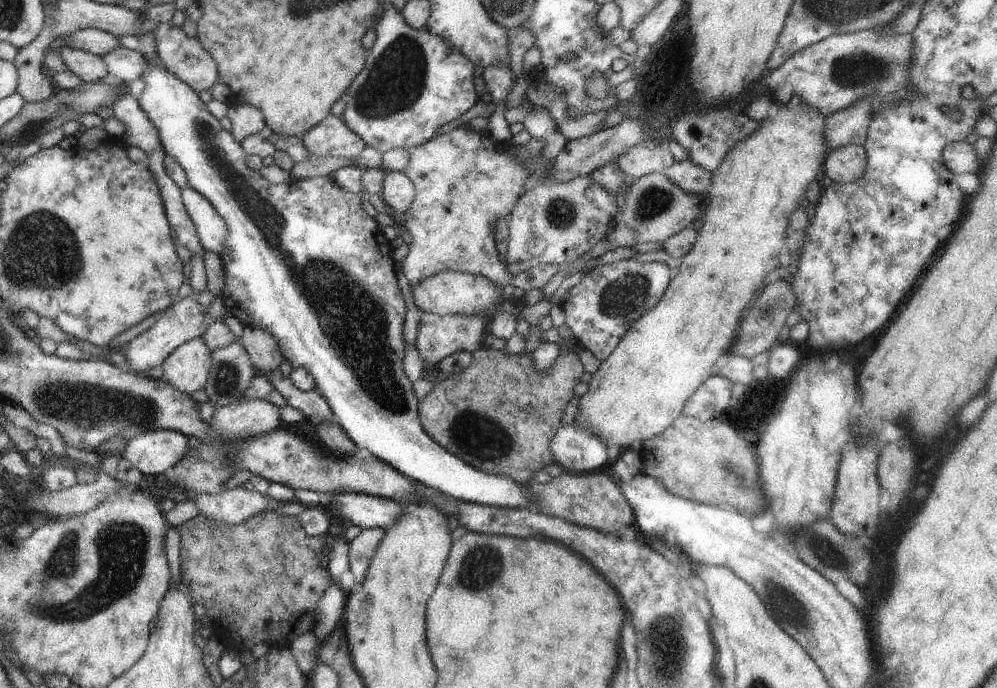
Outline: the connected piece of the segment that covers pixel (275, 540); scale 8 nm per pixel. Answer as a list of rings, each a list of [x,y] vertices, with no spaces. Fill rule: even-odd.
[[[273,510],[259,512],[239,524],[208,522],[196,515],[178,525],[176,532],[180,537],[180,582],[188,588],[190,602],[203,605],[213,637],[227,650],[246,656],[252,646],[260,643],[268,648],[288,647],[293,639],[312,630],[317,602],[332,581],[319,563],[323,536],[307,536],[295,516],[282,516]]]

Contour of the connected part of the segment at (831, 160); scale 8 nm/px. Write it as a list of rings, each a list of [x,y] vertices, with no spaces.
[[[845,145],[827,152],[822,170],[832,182],[845,184],[857,180],[865,166],[866,150],[862,145]]]

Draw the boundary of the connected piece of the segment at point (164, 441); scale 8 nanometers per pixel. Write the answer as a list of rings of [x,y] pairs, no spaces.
[[[148,429],[127,441],[121,457],[146,475],[157,475],[178,462],[188,448],[188,437],[170,429]]]

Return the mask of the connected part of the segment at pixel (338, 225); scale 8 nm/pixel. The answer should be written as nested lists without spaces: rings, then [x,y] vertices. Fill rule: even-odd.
[[[159,60],[156,62],[146,62],[145,69],[138,78],[143,82],[143,90],[141,90],[139,98],[137,98],[139,109],[146,115],[148,122],[151,122],[164,154],[171,156],[182,167],[186,175],[187,187],[195,190],[211,204],[213,211],[223,220],[226,227],[226,238],[223,240],[219,258],[222,262],[223,269],[223,286],[221,286],[220,297],[227,312],[237,318],[242,326],[265,330],[275,340],[275,344],[277,344],[277,348],[281,352],[282,359],[289,363],[291,370],[293,368],[299,368],[299,366],[305,368],[307,374],[313,378],[313,382],[315,383],[314,389],[327,402],[327,406],[331,410],[332,422],[339,425],[345,431],[347,438],[353,442],[353,446],[361,454],[366,453],[383,462],[383,464],[387,464],[387,466],[395,469],[398,473],[405,475],[411,481],[429,487],[453,500],[473,502],[502,509],[505,507],[509,509],[523,509],[523,506],[527,506],[527,502],[531,500],[531,496],[517,482],[513,482],[507,476],[487,474],[465,464],[457,456],[453,456],[453,453],[449,454],[445,448],[441,448],[437,442],[433,442],[431,437],[423,432],[423,428],[419,424],[419,417],[417,416],[418,399],[413,394],[413,390],[411,390],[412,382],[407,379],[401,367],[404,347],[401,328],[403,328],[403,318],[405,318],[406,309],[403,296],[397,287],[391,248],[388,240],[383,236],[381,228],[377,227],[374,218],[370,218],[363,211],[361,207],[361,194],[344,190],[339,184],[336,184],[336,181],[330,175],[322,175],[306,179],[305,181],[291,179],[288,183],[269,183],[257,171],[251,171],[247,168],[245,165],[246,155],[241,149],[240,144],[235,142],[229,132],[222,131],[218,119],[207,113],[203,102],[199,100],[197,94],[189,86],[186,86],[181,80],[173,76],[173,74],[170,74]]]

